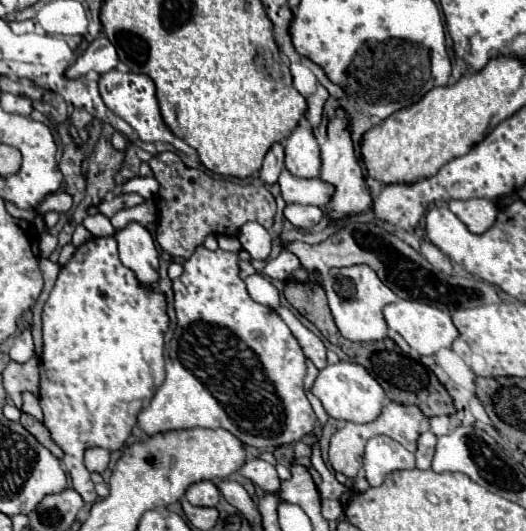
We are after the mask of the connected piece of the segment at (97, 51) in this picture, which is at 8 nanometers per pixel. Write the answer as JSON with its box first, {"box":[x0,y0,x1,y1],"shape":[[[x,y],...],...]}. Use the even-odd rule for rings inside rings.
{"box":[65,35,119,79],"shape":[[[99,35],[97,39],[91,41],[91,45],[85,49],[85,53],[81,53],[77,57],[77,61],[65,71],[67,79],[79,79],[85,77],[89,71],[97,71],[99,75],[115,69],[115,65],[119,63],[117,51],[113,49],[113,45],[109,43],[109,39],[105,35]]]}

